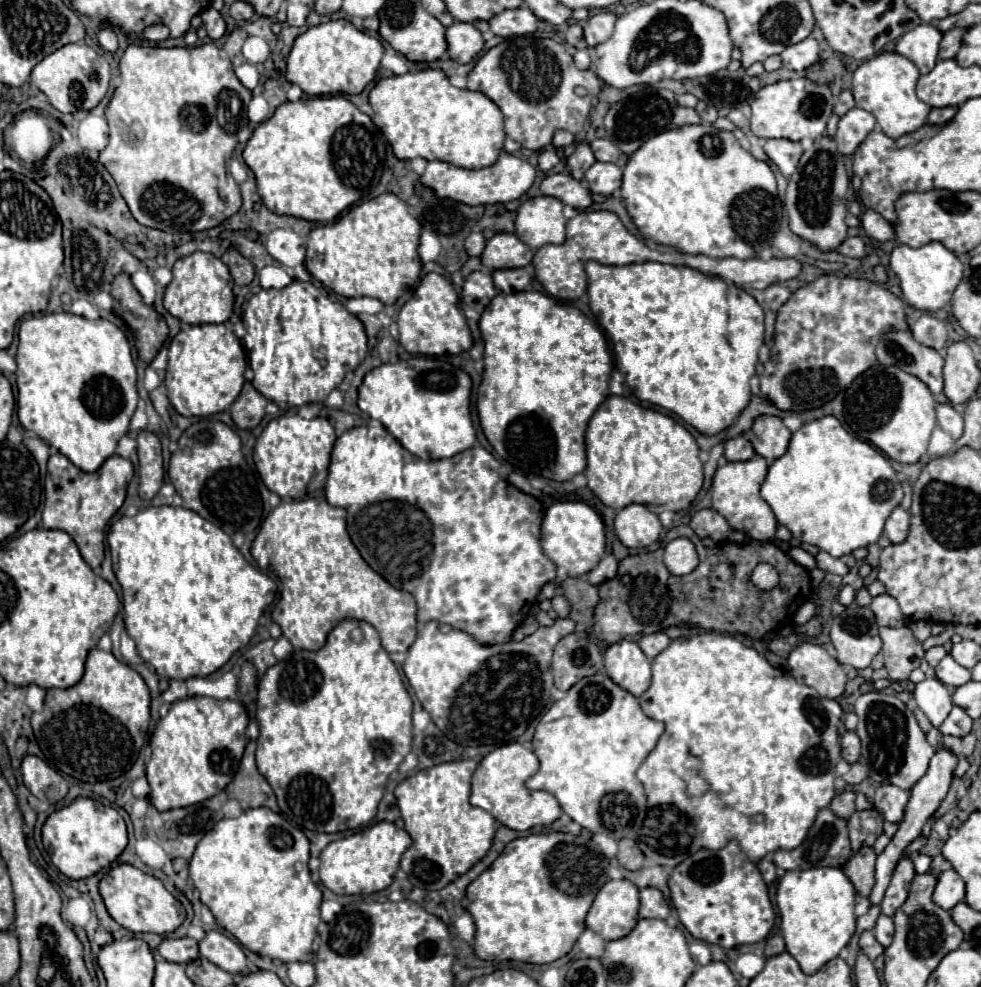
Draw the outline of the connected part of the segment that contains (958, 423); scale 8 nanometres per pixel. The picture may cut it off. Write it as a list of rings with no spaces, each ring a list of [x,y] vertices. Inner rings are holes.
[[[949,403],[937,405],[937,423],[941,429],[949,431],[953,439],[959,439],[965,433],[965,417],[961,417],[961,413]]]

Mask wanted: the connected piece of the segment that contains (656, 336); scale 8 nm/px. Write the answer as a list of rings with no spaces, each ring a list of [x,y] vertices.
[[[587,261],[585,271],[589,277],[589,289],[587,289],[589,307],[613,343],[615,365],[623,373],[625,383],[631,389],[631,393],[639,401],[647,401],[647,403],[653,403],[653,405],[673,411],[675,415],[679,415],[685,423],[693,425],[703,435],[717,435],[719,431],[727,429],[739,417],[739,413],[749,405],[749,399],[751,399],[751,377],[755,375],[755,367],[759,361],[757,351],[759,351],[759,345],[763,343],[763,333],[765,333],[763,309],[759,307],[759,303],[755,303],[755,299],[747,291],[743,291],[741,287],[729,285],[723,279],[707,277],[695,269],[689,269],[689,267],[675,267],[675,265],[665,265],[665,263],[657,263],[657,261],[633,263],[633,265],[623,265],[623,267],[609,267],[609,265],[601,265],[597,261]]]

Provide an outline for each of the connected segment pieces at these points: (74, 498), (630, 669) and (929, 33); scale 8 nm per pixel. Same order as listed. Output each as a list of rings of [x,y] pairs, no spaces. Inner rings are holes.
[[[55,453],[49,457],[49,473],[45,479],[45,509],[43,509],[43,527],[61,529],[73,537],[81,557],[93,567],[99,569],[105,553],[105,529],[111,517],[119,511],[125,501],[125,491],[133,479],[133,465],[129,459],[113,455],[109,457],[99,471],[85,473],[75,467],[65,455]]]
[[[635,641],[613,643],[605,651],[607,675],[635,697],[643,695],[651,683],[651,661]]]
[[[921,23],[915,29],[907,31],[895,43],[895,51],[899,55],[907,57],[909,61],[913,61],[921,73],[929,73],[937,63],[941,37],[943,37],[943,33],[937,31],[935,25]]]

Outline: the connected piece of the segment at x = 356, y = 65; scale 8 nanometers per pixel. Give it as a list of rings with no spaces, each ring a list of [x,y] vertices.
[[[329,21],[309,27],[301,33],[287,59],[287,79],[299,85],[307,95],[357,95],[361,93],[377,75],[383,55],[383,45],[379,39],[359,31],[353,23]]]

